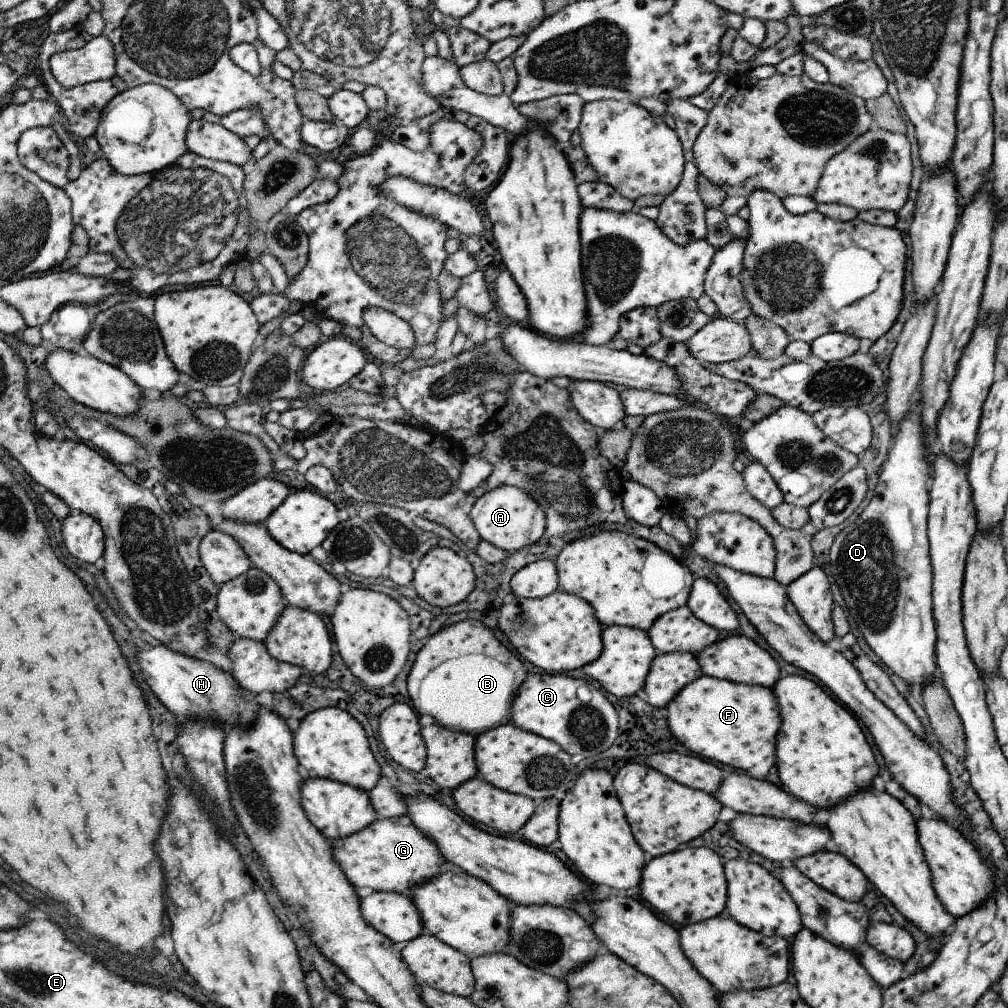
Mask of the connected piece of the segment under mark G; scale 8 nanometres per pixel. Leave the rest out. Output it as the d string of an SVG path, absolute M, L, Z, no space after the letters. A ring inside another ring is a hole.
M406 815L374 820L356 834L332 840L330 846L334 862L338 862L353 887L372 888L373 891L407 894L412 886L428 882L450 866L442 858L436 842L426 838Z

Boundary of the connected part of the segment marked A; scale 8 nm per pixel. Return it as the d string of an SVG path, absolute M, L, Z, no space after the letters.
M500 486L475 500L470 520L480 538L505 552L514 552L539 542L546 531L546 516L538 502L516 486Z

